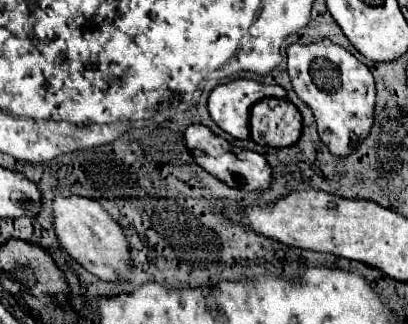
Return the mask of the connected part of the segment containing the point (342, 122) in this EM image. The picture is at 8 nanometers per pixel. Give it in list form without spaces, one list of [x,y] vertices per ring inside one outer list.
[[[321,40],[317,44],[293,44],[287,48],[289,76],[295,94],[313,110],[317,120],[317,130],[323,144],[337,156],[347,156],[351,152],[351,140],[367,138],[373,126],[373,106],[375,106],[375,80],[365,64],[361,64],[345,48]]]

